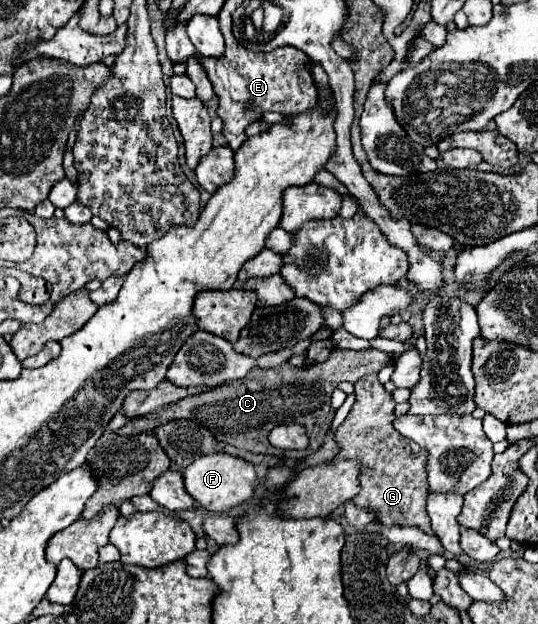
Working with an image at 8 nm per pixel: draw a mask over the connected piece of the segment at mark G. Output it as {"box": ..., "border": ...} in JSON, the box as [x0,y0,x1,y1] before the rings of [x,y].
{"box":[336,375,434,535],"border":[[[368,375],[356,381],[354,393],[358,399],[336,431],[336,439],[340,443],[338,457],[358,459],[362,463],[362,491],[354,497],[354,505],[374,509],[378,513],[378,521],[386,527],[418,527],[428,535],[434,535],[430,517],[426,515],[426,449],[394,431],[392,421],[396,403],[392,399],[392,393],[386,393],[376,375]]]}

